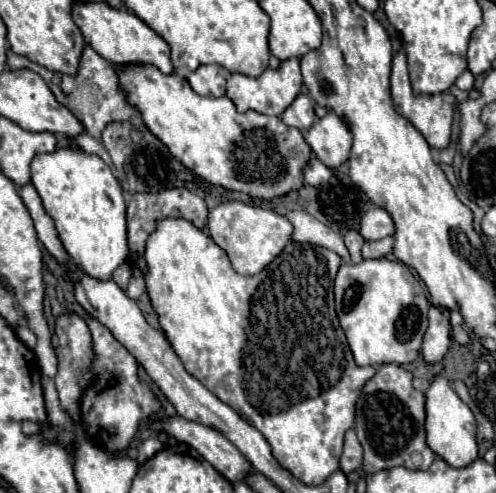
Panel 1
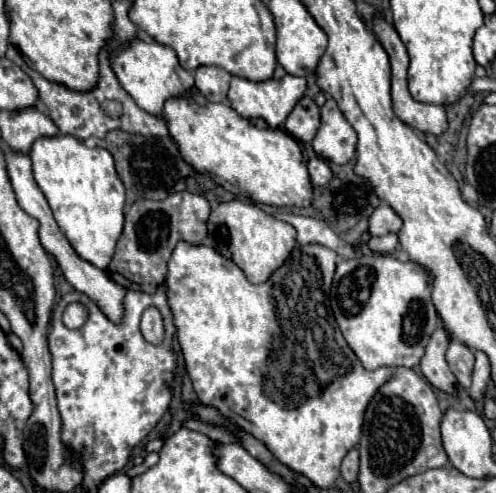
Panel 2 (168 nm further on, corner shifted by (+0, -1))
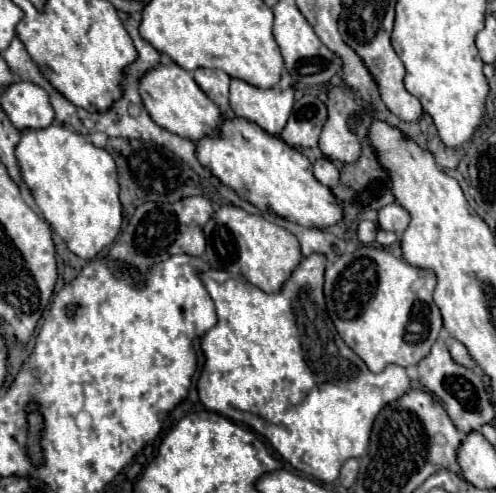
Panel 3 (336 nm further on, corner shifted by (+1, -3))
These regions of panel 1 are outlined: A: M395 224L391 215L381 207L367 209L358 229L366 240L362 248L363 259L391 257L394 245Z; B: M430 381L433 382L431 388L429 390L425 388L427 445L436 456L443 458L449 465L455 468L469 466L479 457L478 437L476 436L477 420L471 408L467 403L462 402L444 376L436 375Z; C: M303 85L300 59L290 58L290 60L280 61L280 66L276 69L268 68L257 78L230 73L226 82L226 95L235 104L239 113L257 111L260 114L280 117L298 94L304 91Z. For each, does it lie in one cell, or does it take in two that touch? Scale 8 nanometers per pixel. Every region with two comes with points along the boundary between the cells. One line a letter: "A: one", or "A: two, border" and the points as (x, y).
A: two, border (393, 235), (379, 239), (366, 241)
B: one
C: one

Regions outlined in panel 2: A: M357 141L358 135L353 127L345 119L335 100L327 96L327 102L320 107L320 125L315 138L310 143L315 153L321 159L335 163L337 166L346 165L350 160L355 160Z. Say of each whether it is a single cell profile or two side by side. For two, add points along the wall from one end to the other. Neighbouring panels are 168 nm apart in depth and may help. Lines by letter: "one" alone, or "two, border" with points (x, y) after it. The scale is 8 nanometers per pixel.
A: one

